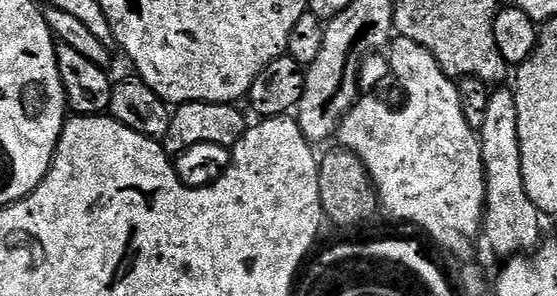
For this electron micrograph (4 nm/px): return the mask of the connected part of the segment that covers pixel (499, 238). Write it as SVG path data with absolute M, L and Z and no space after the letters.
M497 87L484 108L482 122L478 124L478 139L483 160L486 197L481 220L481 235L502 258L516 253L533 251L532 240L541 241L541 213L529 200L521 176L521 152L517 140L517 106L515 93L508 87Z

